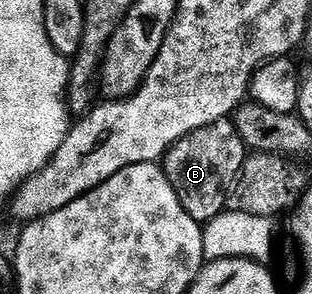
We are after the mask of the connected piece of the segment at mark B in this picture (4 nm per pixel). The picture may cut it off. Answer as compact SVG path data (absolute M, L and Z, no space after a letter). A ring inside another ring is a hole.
M224 119L182 137L167 150L161 164L163 173L177 193L177 199L181 201L181 207L185 207L194 221L208 223L228 208L235 182L239 180L239 173L248 156L249 150L234 120Z

